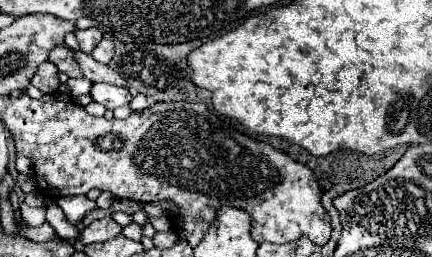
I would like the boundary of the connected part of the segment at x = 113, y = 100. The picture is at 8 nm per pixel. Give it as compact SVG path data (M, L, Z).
M93 83L89 95L95 103L105 105L107 109L115 109L115 107L127 105L131 101L131 93L127 89L115 87L115 85L109 85L109 83Z

